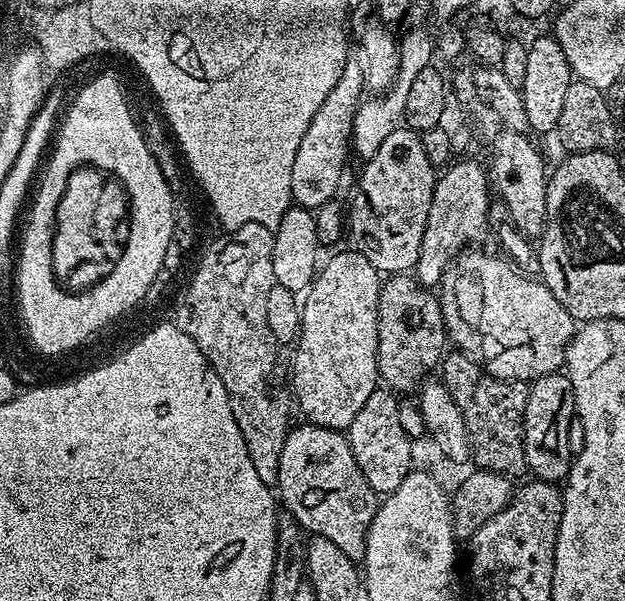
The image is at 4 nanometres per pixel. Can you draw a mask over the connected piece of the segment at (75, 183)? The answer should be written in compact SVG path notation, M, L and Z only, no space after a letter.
M82 160L82 164L74 164L74 168L66 172L66 180L62 180L62 192L58 192L58 200L54 200L54 212L50 212L50 280L54 280L54 288L58 288L62 296L93 296L95 288L102 288L102 284L110 280L112 270L122 264L122 256L126 256L126 248L130 248L130 236L134 236L134 196L130 196L126 180L122 180L114 168L102 168L102 164L94 164L94 160Z

